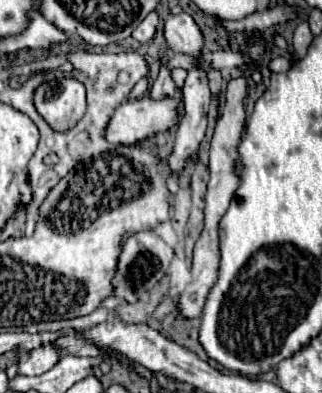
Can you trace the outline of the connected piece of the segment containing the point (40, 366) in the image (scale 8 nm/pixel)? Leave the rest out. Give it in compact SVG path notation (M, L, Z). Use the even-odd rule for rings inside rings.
M43 346L39 350L31 350L21 354L19 358L19 374L23 376L39 376L51 370L59 362L59 354L53 346Z

